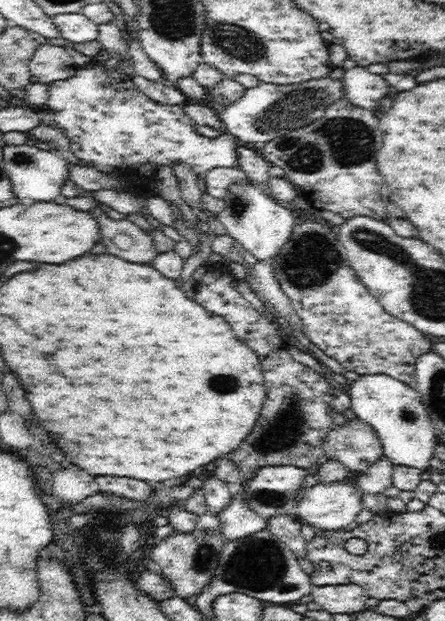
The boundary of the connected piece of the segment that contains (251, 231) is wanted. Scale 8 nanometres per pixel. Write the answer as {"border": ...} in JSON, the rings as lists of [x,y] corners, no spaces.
{"border":[[[240,144],[237,149],[238,167],[247,174],[248,183],[233,183],[228,186],[224,197],[223,212],[217,217],[225,227],[227,235],[241,243],[241,249],[251,253],[257,261],[269,260],[279,256],[279,250],[287,244],[294,229],[293,211],[283,207],[266,191],[269,176],[270,163],[260,151]]]}

